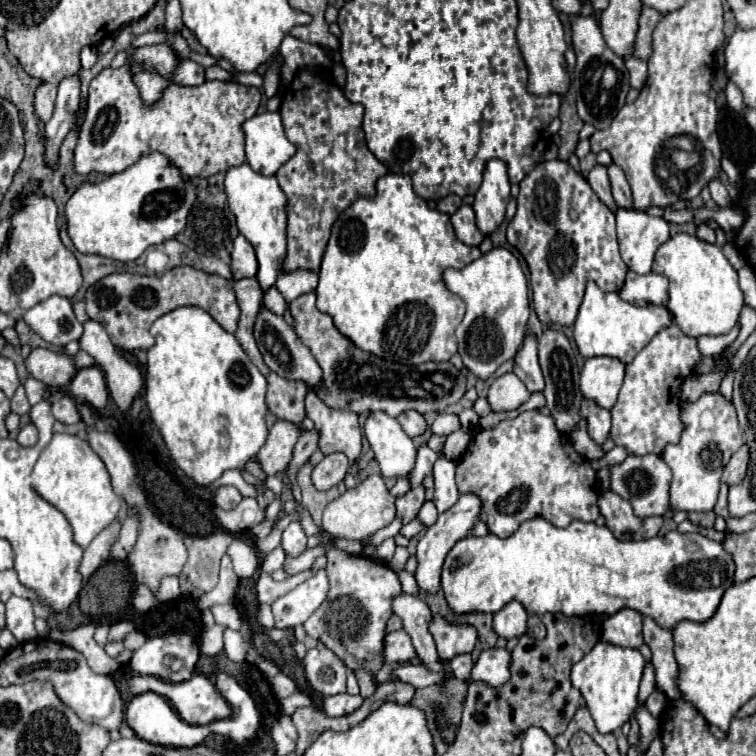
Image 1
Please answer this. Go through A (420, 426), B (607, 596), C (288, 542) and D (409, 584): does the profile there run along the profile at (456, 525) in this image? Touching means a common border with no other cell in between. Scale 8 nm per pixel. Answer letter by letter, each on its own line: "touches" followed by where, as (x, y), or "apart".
A: apart
B: touches (447, 554)
C: apart
D: touches (417, 584)

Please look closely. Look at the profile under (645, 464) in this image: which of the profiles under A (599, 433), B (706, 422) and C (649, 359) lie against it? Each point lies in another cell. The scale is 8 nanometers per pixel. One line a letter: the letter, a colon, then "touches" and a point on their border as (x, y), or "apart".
A: apart
B: touches (670, 481)
C: touches (643, 455)

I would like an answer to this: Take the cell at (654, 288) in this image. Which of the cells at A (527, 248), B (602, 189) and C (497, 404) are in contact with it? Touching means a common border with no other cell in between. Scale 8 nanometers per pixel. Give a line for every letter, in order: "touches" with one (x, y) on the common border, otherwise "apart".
A: touches (624, 281)
B: apart
C: apart

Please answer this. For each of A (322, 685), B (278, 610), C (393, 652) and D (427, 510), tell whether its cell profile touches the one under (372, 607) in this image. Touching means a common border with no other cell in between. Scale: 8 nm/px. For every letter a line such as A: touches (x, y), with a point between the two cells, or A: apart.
A: touches (335, 654)
B: touches (323, 600)
C: touches (383, 647)
D: apart

